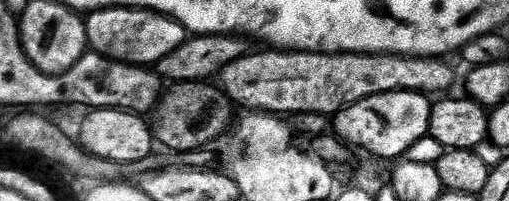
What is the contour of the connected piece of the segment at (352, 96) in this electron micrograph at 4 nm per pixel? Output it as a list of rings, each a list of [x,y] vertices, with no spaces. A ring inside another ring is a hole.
[[[263,48],[260,54],[247,52],[243,58],[235,59],[221,73],[221,89],[236,107],[248,106],[251,112],[262,112],[272,116],[294,116],[299,113],[321,113],[328,116],[338,115],[340,112],[350,111],[351,107],[357,103],[363,102],[367,98],[372,98],[378,94],[388,94],[394,90],[415,90],[418,94],[428,96],[443,96],[448,93],[447,90],[451,86],[451,70],[446,66],[443,58],[413,58],[405,54],[314,54],[313,52],[305,52],[304,50],[277,50],[274,48]]]

